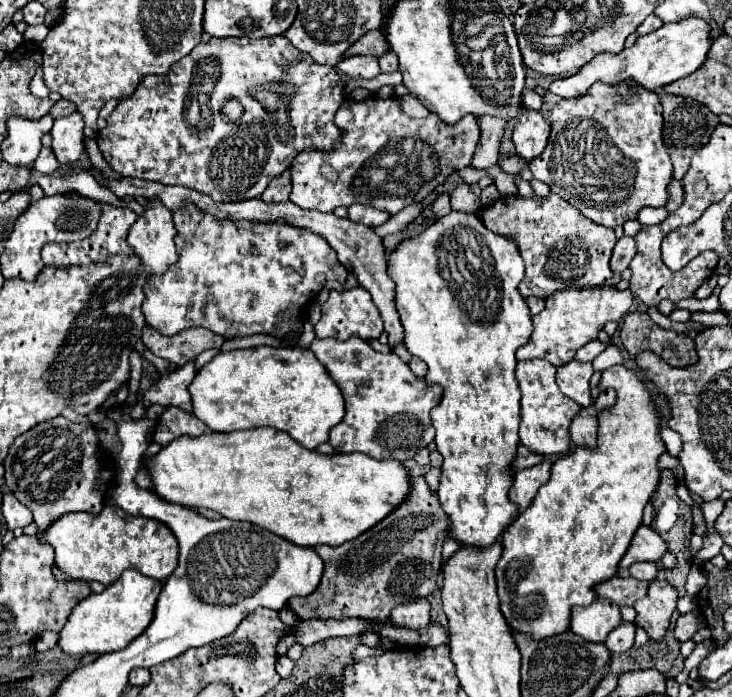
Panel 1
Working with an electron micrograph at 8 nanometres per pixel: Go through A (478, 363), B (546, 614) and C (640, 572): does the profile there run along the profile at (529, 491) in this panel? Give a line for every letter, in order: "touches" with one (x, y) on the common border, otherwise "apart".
A: touches (509, 496)
B: touches (539, 488)
C: apart

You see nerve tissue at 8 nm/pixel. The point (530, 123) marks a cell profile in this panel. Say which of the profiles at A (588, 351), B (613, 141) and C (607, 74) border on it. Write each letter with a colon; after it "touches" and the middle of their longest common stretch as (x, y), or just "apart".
A: apart
B: touches (547, 144)
C: apart

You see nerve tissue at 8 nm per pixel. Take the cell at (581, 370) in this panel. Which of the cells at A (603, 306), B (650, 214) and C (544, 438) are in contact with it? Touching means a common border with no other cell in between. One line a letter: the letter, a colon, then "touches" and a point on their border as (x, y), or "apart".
A: touches (565, 363)
B: apart
C: touches (563, 393)

